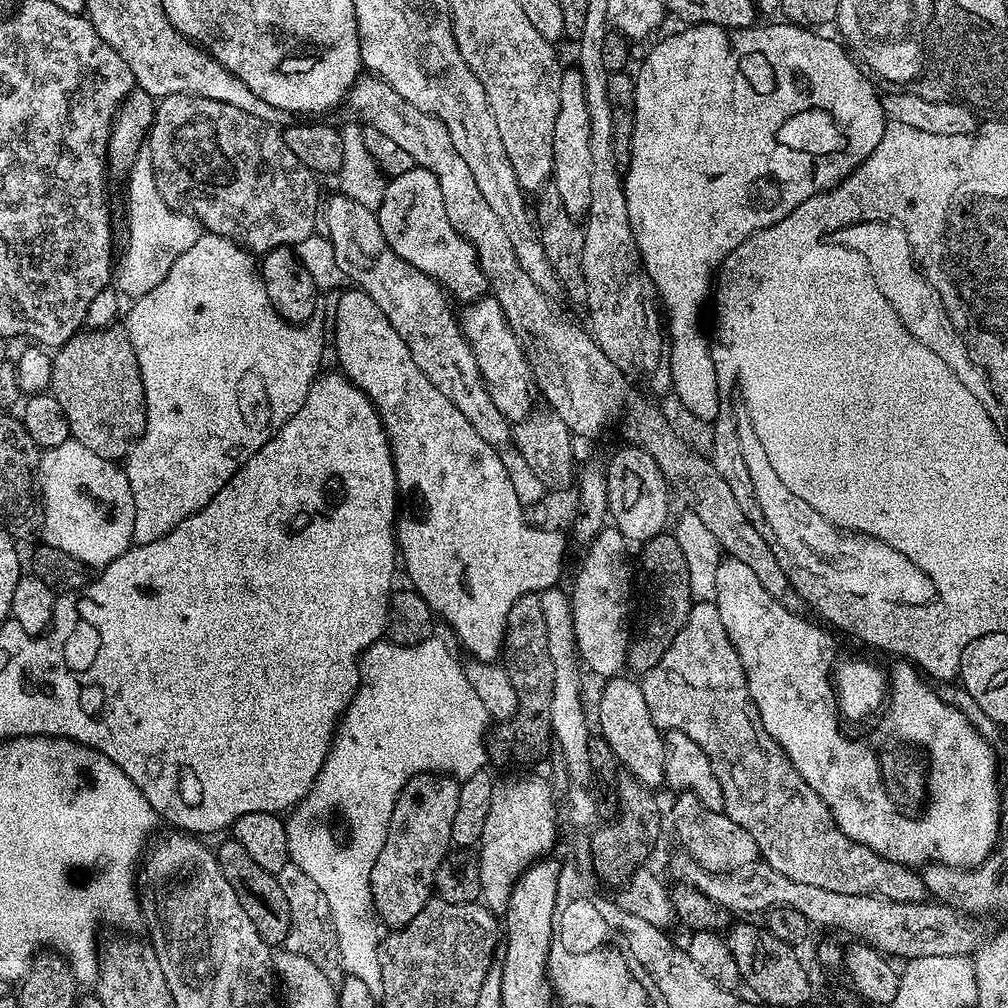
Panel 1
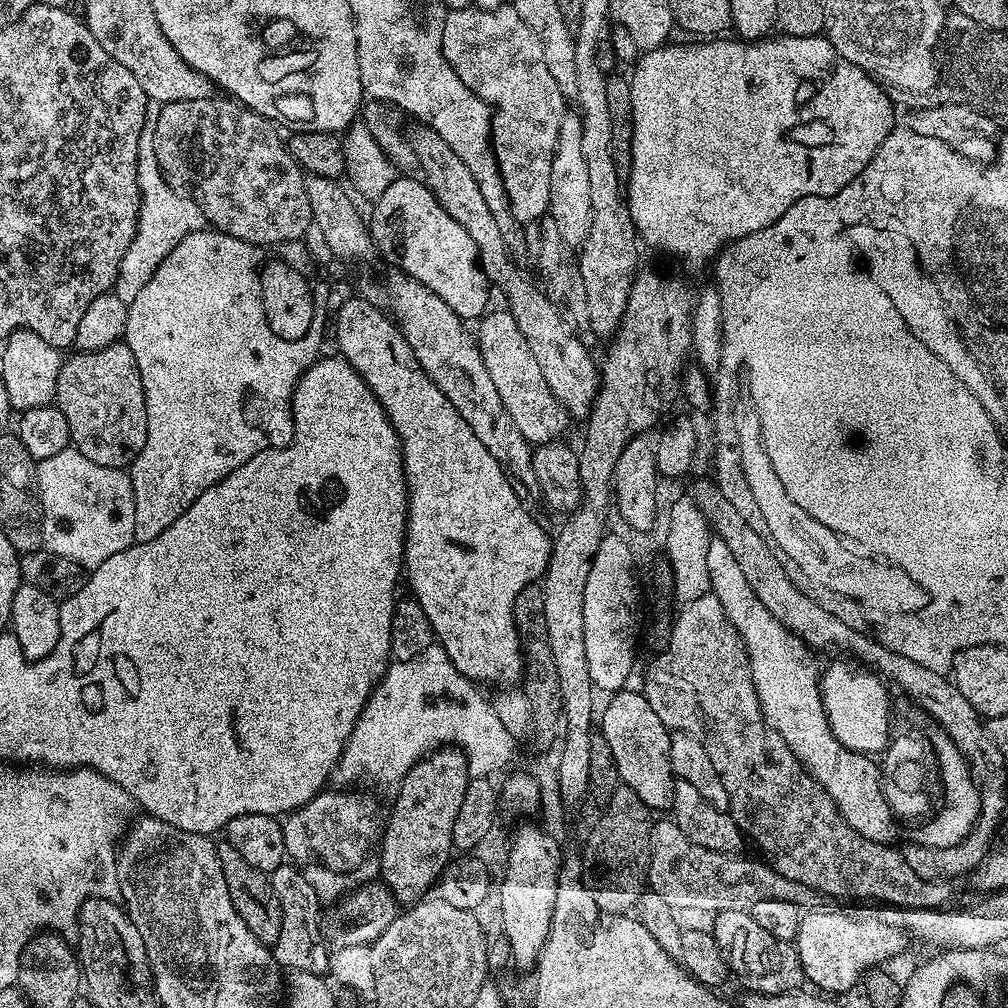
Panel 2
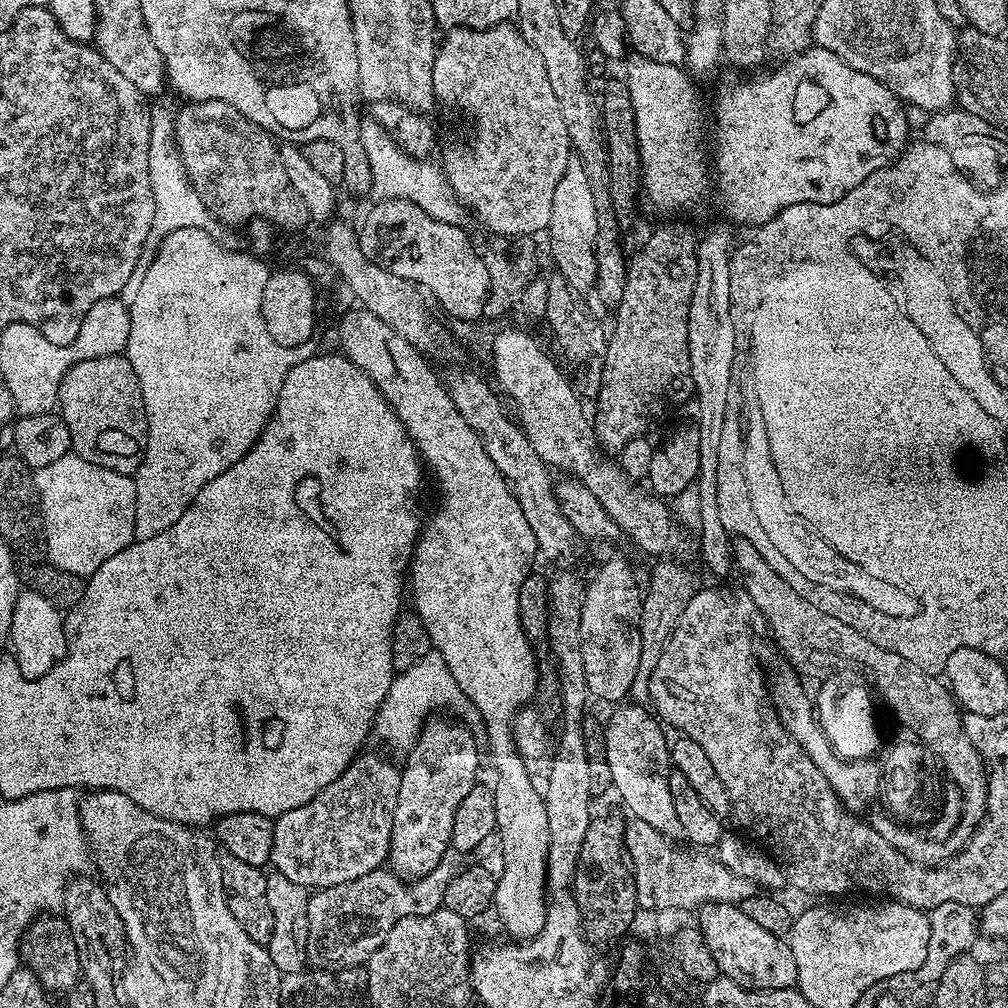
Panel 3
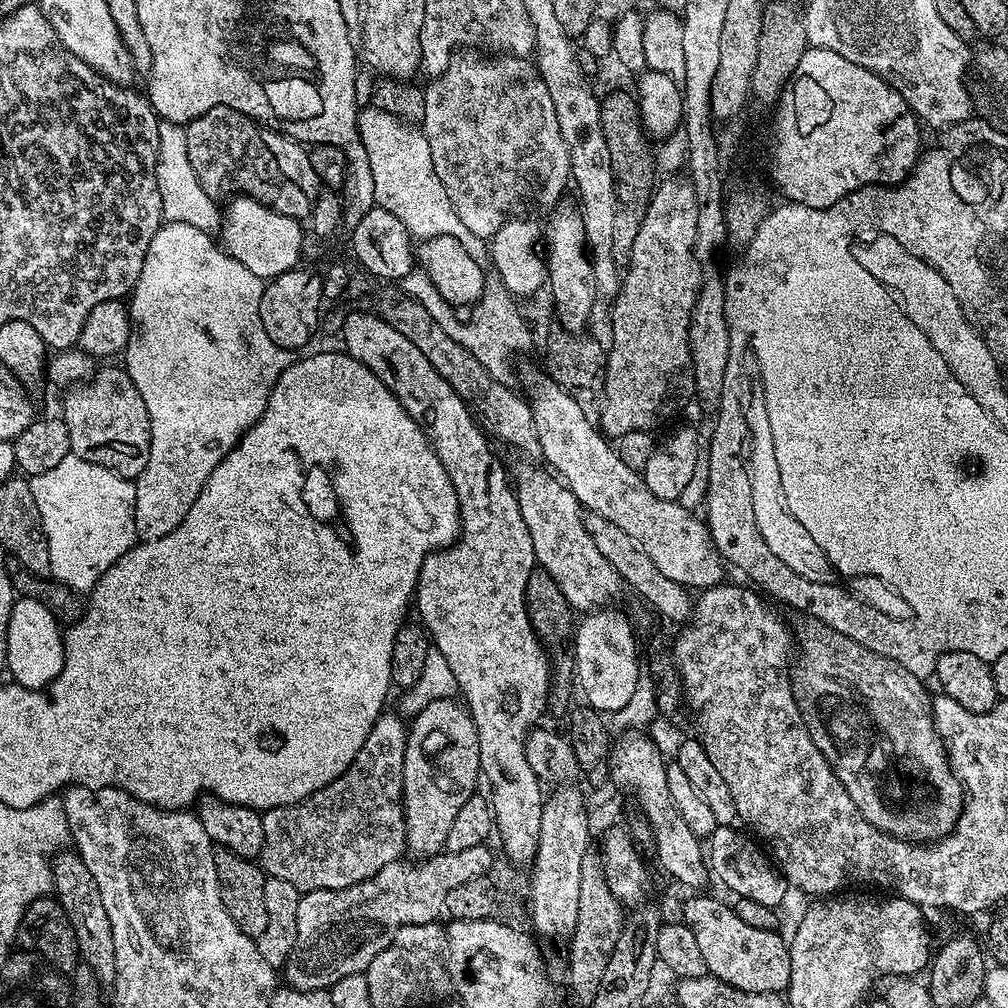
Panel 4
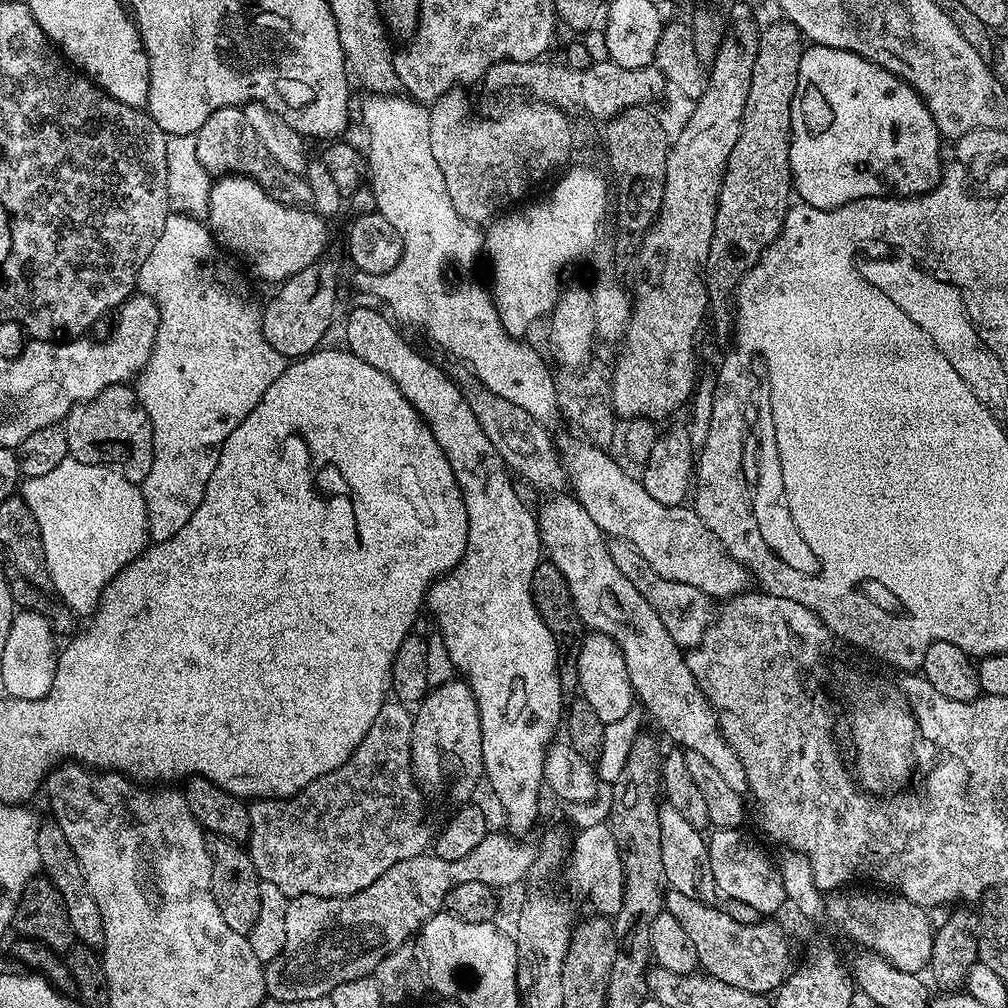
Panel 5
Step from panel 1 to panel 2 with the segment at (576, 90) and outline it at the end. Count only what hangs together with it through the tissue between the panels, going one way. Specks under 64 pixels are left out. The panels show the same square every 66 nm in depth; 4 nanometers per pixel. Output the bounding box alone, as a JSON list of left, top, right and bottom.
[547,114,590,249]

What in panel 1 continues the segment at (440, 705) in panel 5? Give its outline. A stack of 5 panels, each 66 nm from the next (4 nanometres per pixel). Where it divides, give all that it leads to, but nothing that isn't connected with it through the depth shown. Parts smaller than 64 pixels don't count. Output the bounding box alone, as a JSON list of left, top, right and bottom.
[370,772,460,930]

